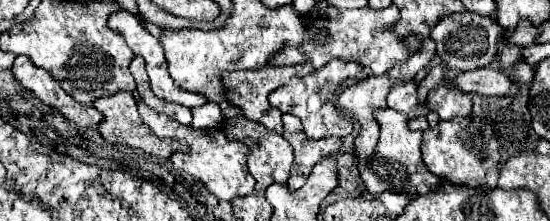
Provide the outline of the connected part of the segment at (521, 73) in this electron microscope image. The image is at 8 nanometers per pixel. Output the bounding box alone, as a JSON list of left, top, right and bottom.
[514,62,534,84]

